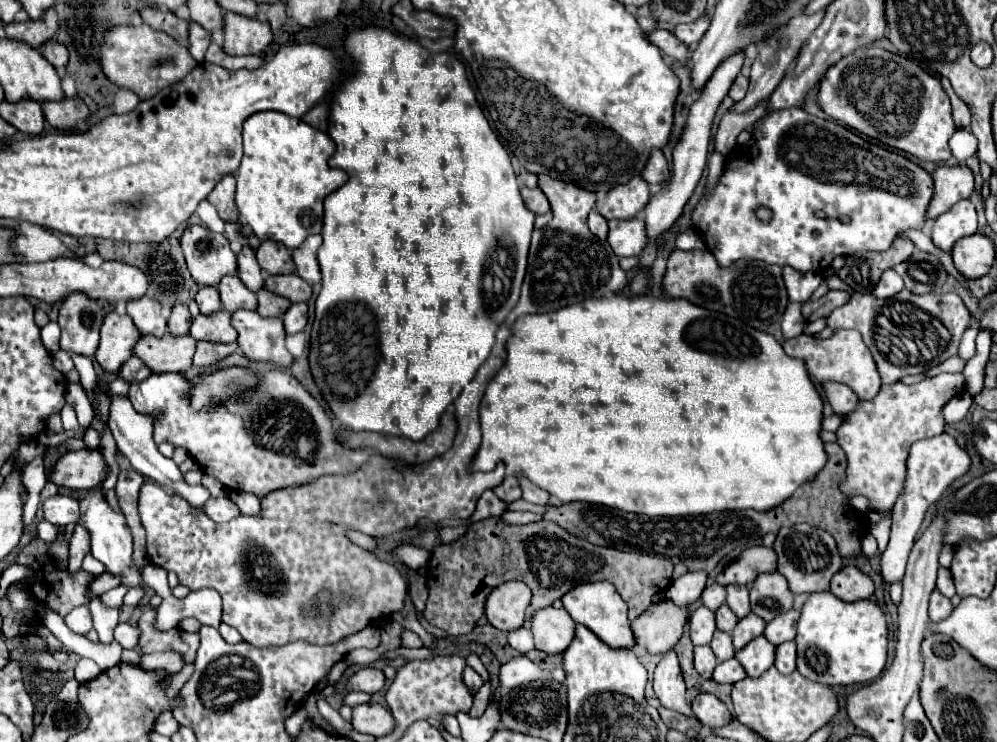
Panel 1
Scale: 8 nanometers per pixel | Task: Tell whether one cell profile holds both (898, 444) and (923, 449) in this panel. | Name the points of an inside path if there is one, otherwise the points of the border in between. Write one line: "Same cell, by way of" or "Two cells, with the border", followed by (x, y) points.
Two cells, with the border (892, 509), (899, 493), (903, 490), (907, 474), (905, 465), (912, 444), (918, 440), (934, 438), (934, 436), (940, 436), (940, 434), (945, 433)

